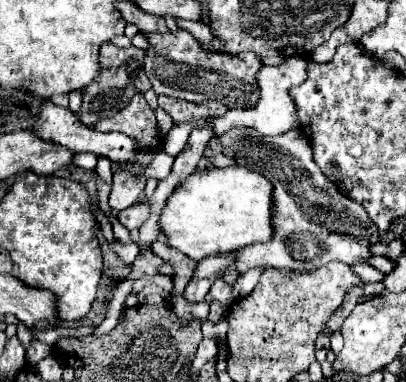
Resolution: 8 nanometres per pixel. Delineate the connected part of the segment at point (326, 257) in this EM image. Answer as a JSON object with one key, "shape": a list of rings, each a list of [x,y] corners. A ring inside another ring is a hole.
{"shape":[[[300,130],[284,132],[284,136],[260,136],[258,132],[226,132],[218,136],[222,154],[234,158],[238,166],[246,166],[264,174],[272,182],[272,224],[276,226],[276,236],[268,244],[250,244],[238,252],[222,254],[222,266],[216,266],[216,256],[204,258],[198,262],[196,278],[218,276],[226,272],[228,266],[236,266],[240,272],[250,268],[286,268],[286,270],[304,270],[304,268],[318,268],[332,260],[344,264],[364,262],[372,256],[368,244],[374,236],[378,240],[378,230],[374,228],[372,220],[366,216],[366,210],[344,198],[336,186],[324,178],[320,168],[312,160],[312,148],[306,136]]]}

